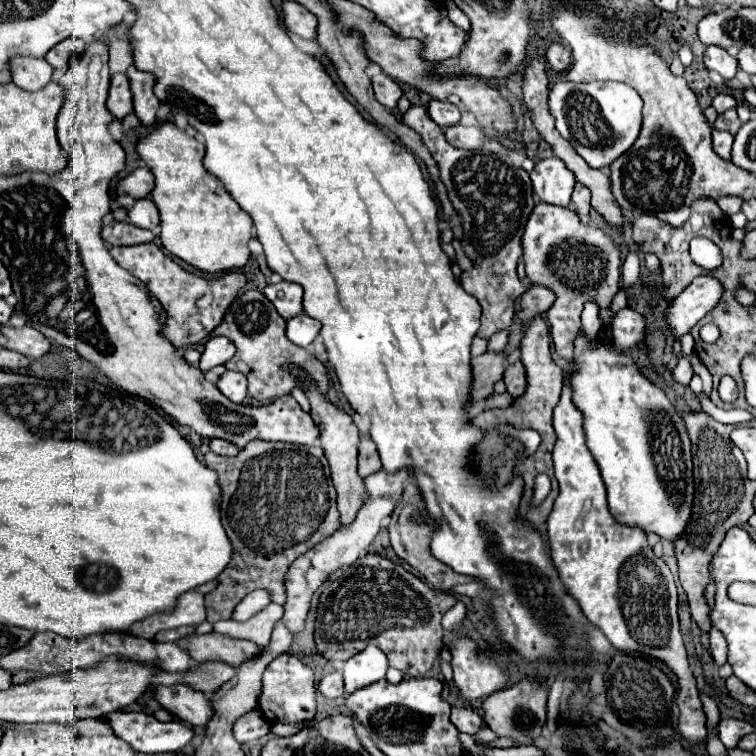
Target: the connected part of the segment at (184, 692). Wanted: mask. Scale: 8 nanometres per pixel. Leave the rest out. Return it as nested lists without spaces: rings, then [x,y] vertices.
[[[188,684],[156,686],[154,698],[164,710],[190,726],[206,726],[212,716],[210,700],[206,694],[190,688]]]

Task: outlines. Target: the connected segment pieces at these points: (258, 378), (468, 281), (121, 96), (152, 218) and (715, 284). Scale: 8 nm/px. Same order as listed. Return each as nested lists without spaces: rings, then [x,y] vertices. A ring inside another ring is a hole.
[[[248,290],[238,300],[234,300],[224,320],[214,328],[210,336],[226,336],[236,344],[236,354],[224,366],[228,370],[242,372],[248,378],[248,396],[252,396],[254,400],[276,400],[284,394],[290,394],[290,390],[298,386],[298,378],[282,370],[282,366],[288,362],[294,362],[298,368],[306,370],[310,378],[314,378],[320,392],[326,394],[328,388],[326,366],[310,350],[292,344],[286,338],[284,328],[286,328],[286,320],[278,316],[272,302],[268,302],[268,298],[262,292]]]
[[[412,106],[402,122],[420,134],[424,146],[440,168],[440,178],[448,190],[450,202],[462,218],[462,248],[472,260],[472,270],[462,274],[462,288],[472,294],[482,306],[480,338],[490,338],[494,332],[506,330],[512,324],[516,300],[528,290],[516,276],[516,264],[522,256],[522,236],[532,214],[532,182],[526,170],[514,168],[506,152],[456,150],[442,134],[442,128],[430,120],[426,106]],[[468,158],[468,160],[466,160]]]
[[[120,72],[112,74],[106,106],[108,106],[108,110],[112,112],[112,116],[116,116],[116,118],[120,118],[120,120],[134,110],[132,92],[130,92],[130,80],[128,80],[126,74],[120,74]]]
[[[150,198],[136,200],[132,208],[128,208],[128,222],[138,228],[148,228],[152,232],[158,232],[158,208]]]
[[[698,276],[680,296],[674,298],[672,306],[666,310],[666,324],[676,338],[673,344],[673,353],[676,356],[682,356],[680,336],[688,334],[692,326],[718,304],[722,292],[724,288],[720,280],[716,280],[714,276]]]

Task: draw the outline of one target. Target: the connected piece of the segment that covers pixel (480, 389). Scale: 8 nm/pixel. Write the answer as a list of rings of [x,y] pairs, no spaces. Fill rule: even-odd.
[[[482,354],[472,362],[472,386],[468,408],[474,412],[482,410],[482,400],[494,392],[494,382],[502,378],[506,356],[500,354]]]

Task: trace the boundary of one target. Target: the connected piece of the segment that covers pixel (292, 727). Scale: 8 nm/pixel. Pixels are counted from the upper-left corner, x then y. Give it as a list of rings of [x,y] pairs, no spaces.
[[[300,722],[300,724],[274,724],[270,730],[278,736],[288,736],[288,734],[300,732],[302,728],[304,728],[304,722]]]

